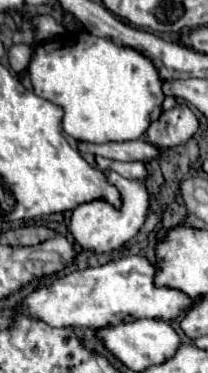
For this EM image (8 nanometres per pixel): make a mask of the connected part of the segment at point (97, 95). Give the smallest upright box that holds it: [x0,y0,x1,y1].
[29,31,163,141]

